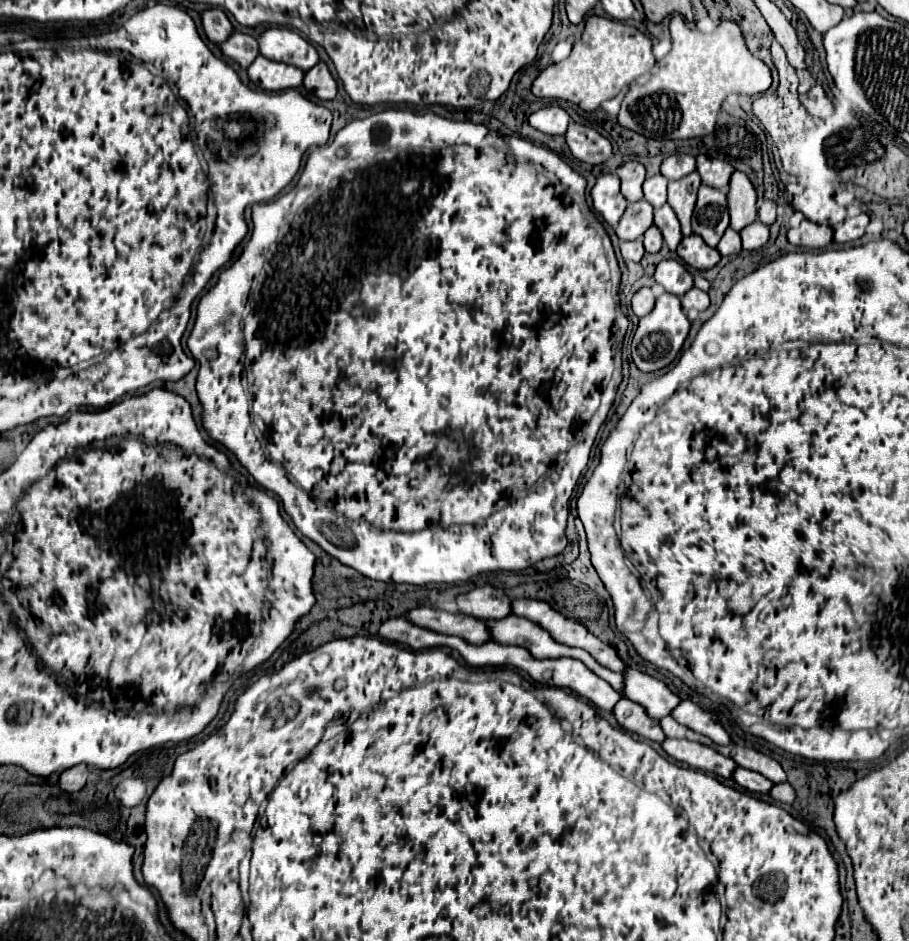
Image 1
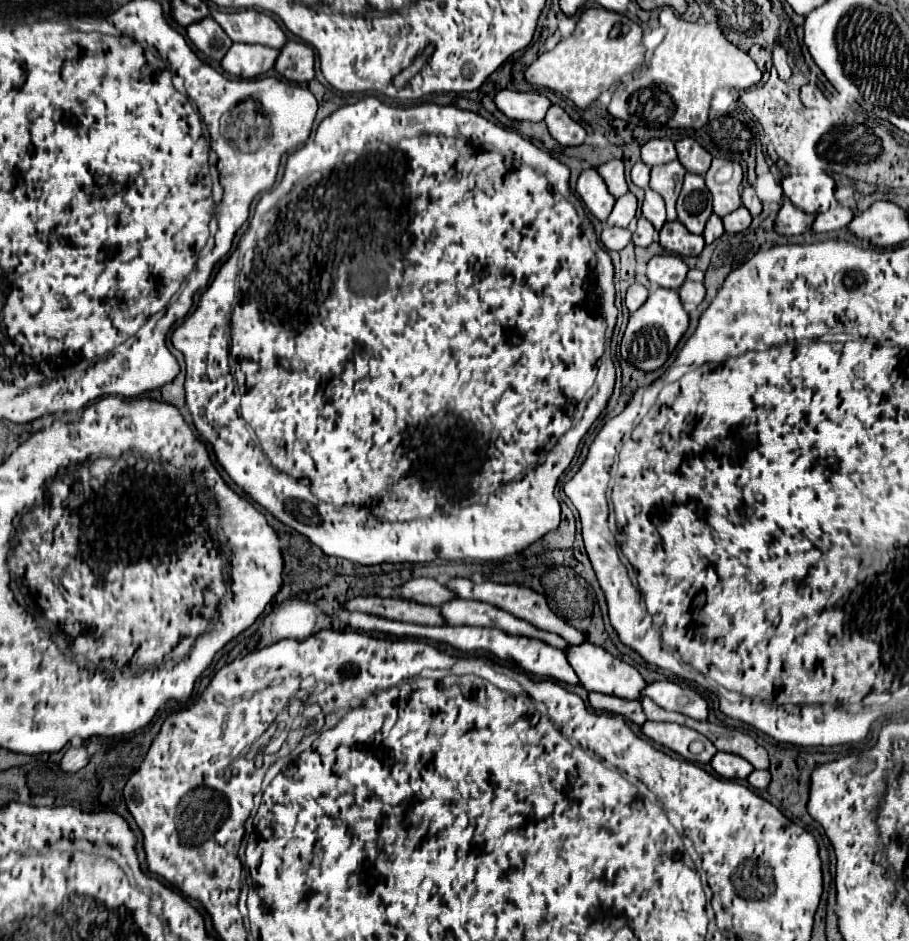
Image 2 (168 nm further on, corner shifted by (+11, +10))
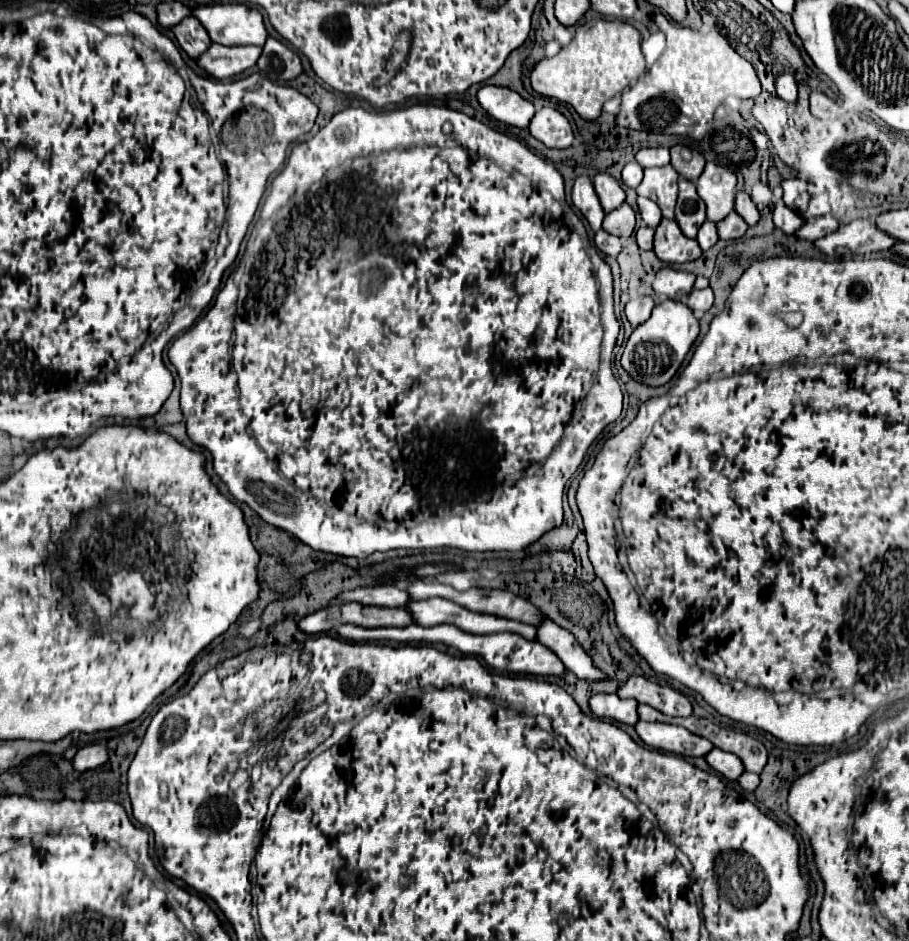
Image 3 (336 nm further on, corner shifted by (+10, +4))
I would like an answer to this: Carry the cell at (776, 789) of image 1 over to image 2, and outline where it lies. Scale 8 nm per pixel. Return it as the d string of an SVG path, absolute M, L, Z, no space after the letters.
M753 770L747 780L749 780L749 784L751 784L753 788L763 788L763 790L765 790L765 788L771 784L771 772L767 772L767 770L765 770L765 772Z

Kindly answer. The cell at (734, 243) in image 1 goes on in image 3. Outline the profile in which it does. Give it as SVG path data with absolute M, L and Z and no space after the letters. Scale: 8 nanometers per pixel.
M706 220L706 222L700 226L696 240L698 240L698 244L700 244L700 248L702 248L704 252L706 252L708 248L712 248L712 246L718 242L716 224L714 224L714 222L710 222L710 220Z

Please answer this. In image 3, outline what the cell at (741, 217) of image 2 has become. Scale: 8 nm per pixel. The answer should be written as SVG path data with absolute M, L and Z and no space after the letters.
M730 212L724 220L720 220L716 224L716 228L718 228L720 240L736 240L736 238L744 236L744 232L748 230L746 222L742 222L742 218L738 218L736 212Z

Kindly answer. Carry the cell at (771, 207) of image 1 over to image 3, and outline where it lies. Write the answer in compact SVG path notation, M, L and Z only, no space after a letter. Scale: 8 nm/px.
M738 190L738 192L736 192L734 210L742 216L742 220L744 220L748 226L754 226L754 224L758 222L758 218L760 218L756 204L752 202L752 198L750 198L744 190Z

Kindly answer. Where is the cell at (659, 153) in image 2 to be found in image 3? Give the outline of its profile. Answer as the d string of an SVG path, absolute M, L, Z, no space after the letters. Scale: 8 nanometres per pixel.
M642 148L642 150L638 150L636 152L636 162L640 164L640 166L666 166L666 164L670 164L670 152L668 152L668 148Z

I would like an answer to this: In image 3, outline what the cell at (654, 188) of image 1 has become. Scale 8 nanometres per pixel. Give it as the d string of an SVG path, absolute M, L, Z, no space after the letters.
M628 162L622 170L622 182L630 188L636 188L640 180L642 180L642 166L638 166L638 162Z

